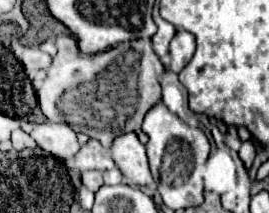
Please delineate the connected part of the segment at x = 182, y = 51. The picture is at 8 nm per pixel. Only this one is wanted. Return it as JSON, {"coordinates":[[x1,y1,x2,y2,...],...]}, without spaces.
{"coordinates":[[179,30,171,42,171,48,169,48,169,54,171,54,169,70,181,72,185,68,185,64,189,62,189,58,193,56,193,50,195,50,193,36,185,30]]}

